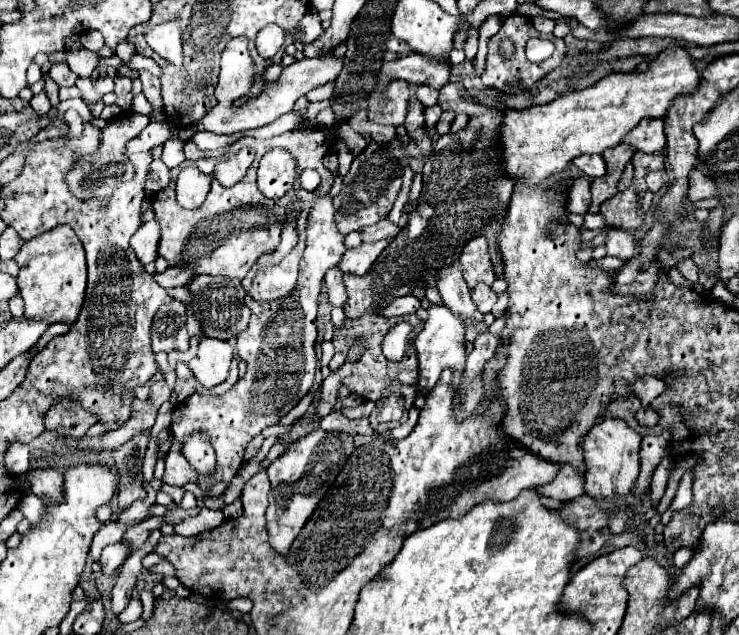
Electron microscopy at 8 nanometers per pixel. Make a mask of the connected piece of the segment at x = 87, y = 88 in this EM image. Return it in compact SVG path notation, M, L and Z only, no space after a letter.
M89 76L89 78L77 78L75 86L81 90L81 98L85 104L95 104L103 98L103 94L113 92L113 78L111 76Z

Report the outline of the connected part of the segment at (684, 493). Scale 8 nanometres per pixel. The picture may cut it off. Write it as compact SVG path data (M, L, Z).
M692 469L686 471L682 476L676 495L672 500L669 508L661 515L660 523L667 525L671 519L671 515L674 511L681 510L691 504L692 494L692 483L693 483L693 471Z

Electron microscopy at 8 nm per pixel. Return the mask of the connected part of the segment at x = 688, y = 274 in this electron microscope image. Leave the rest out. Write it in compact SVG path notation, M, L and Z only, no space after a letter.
M685 258L685 260L677 262L677 264L675 264L675 268L677 268L677 270L679 270L687 280L697 282L697 266L693 264L693 260L691 260L691 258Z

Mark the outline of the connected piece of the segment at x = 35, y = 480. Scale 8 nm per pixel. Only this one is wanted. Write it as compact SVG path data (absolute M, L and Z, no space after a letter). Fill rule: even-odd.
M39 466L39 468L31 468L27 472L27 478L31 482L31 488L33 488L33 494L37 494L39 498L47 494L47 498L55 498L59 500L61 498L61 484L63 484L63 474L61 470L53 468L53 466Z

